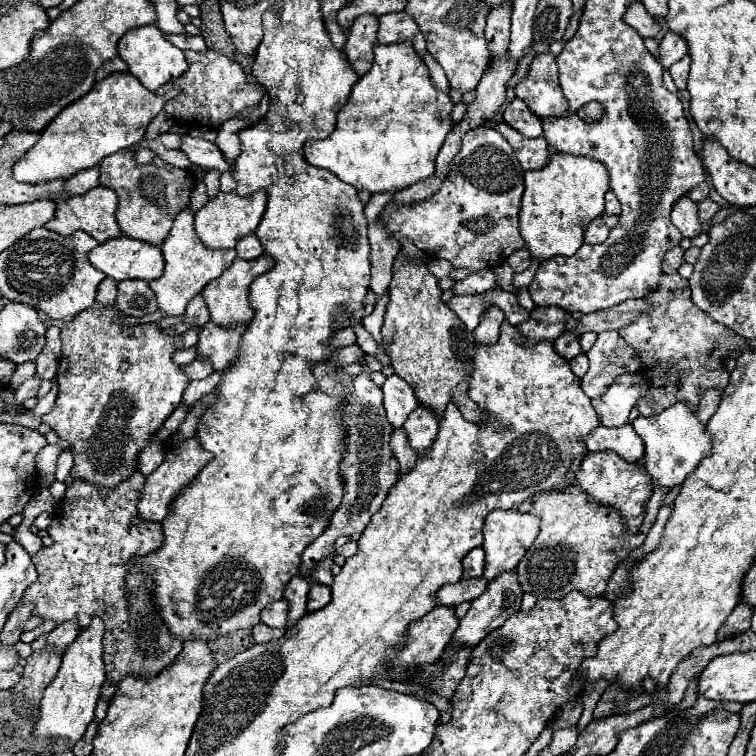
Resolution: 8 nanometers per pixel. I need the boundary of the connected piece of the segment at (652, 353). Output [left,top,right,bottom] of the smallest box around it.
[622,272,750,416]

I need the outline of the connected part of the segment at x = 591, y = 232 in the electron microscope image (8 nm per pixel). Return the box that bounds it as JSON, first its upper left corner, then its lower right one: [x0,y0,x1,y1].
[584,218,610,244]

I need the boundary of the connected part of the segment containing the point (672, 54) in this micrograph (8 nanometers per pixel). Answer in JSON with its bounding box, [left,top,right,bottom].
[658,32,688,68]

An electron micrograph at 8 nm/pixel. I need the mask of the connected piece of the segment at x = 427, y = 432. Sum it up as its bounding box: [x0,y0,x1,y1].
[404,406,438,454]

